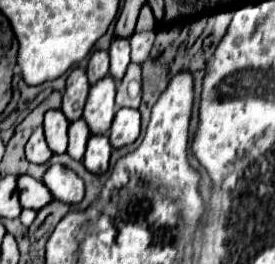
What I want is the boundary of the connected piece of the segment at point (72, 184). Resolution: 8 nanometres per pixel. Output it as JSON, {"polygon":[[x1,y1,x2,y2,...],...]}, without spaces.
{"polygon":[[54,164,46,170,44,174,44,184,46,188,52,192,52,196,64,204,80,204,82,198,84,198,84,180,68,170,66,166,60,166,60,164]]}

